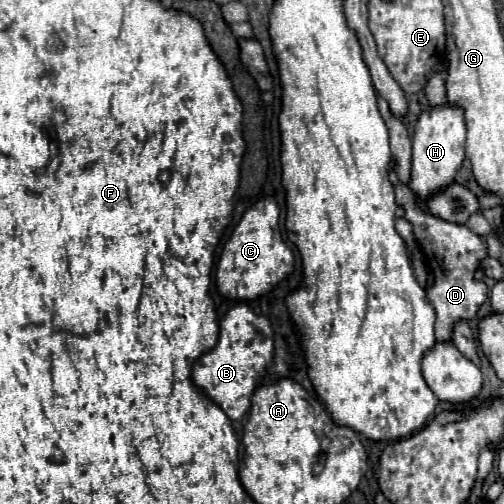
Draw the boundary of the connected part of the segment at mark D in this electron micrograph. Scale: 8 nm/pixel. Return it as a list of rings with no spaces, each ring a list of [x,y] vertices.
[[[390,171],[390,181],[394,183],[396,191],[396,203],[404,207],[404,217],[414,225],[414,235],[420,243],[420,251],[424,253],[426,261],[432,263],[432,273],[436,277],[434,285],[428,289],[428,301],[432,303],[436,311],[436,339],[448,341],[452,335],[452,325],[460,319],[472,319],[480,305],[488,297],[488,287],[484,281],[474,281],[474,271],[478,267],[478,261],[486,257],[486,241],[484,237],[472,233],[464,225],[448,223],[436,215],[430,215],[422,209],[420,203],[416,203],[414,193],[408,189],[408,185],[400,183],[396,173]]]

